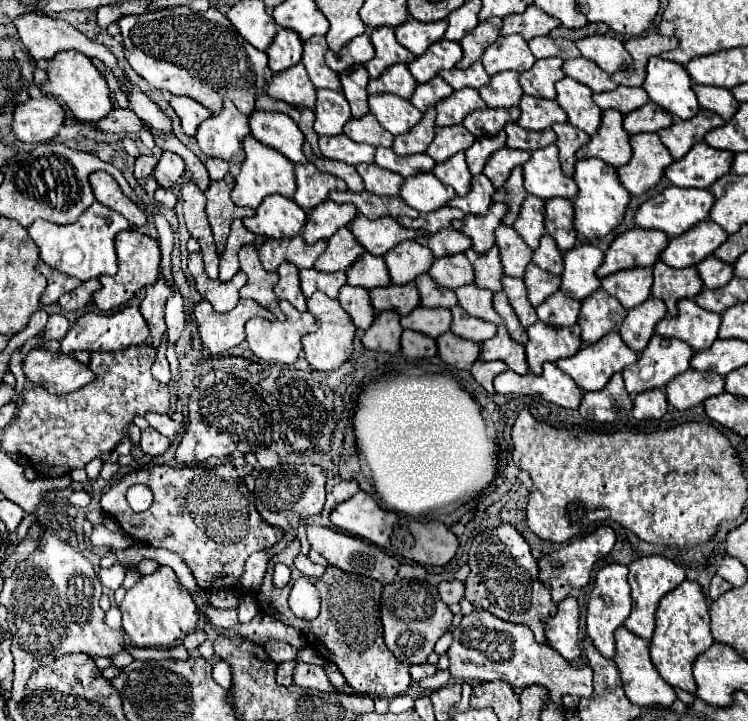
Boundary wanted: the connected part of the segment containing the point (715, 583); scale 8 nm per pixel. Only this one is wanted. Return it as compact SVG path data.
M714 575L712 583L710 583L710 597L712 597L712 599L718 599L722 593L726 593L726 591L730 591L730 589L732 589L732 585L730 585L726 579L722 579L720 575Z

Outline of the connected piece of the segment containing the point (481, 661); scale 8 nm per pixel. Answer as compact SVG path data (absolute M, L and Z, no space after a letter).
M472 611L462 617L460 625L452 631L454 641L448 649L450 675L460 681L506 681L512 687L542 685L548 689L552 699L560 703L562 695L590 697L592 695L592 669L572 669L568 661L552 647L542 645L534 639L534 633L524 625L506 623L488 611Z

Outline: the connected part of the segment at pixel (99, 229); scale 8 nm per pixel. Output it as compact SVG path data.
M92 203L76 223L72 225L54 225L44 219L36 219L28 227L30 239L40 249L40 259L50 265L52 269L58 269L64 275L76 277L80 281L88 281L92 277L100 275L116 275L116 253L114 253L114 237L116 233L128 229L130 223L116 211L104 207L102 203Z

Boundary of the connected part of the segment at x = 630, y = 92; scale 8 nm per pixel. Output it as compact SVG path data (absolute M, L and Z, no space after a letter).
M618 87L608 93L596 93L594 101L602 109L618 109L622 115L628 115L630 111L642 107L648 103L648 93L640 87Z

